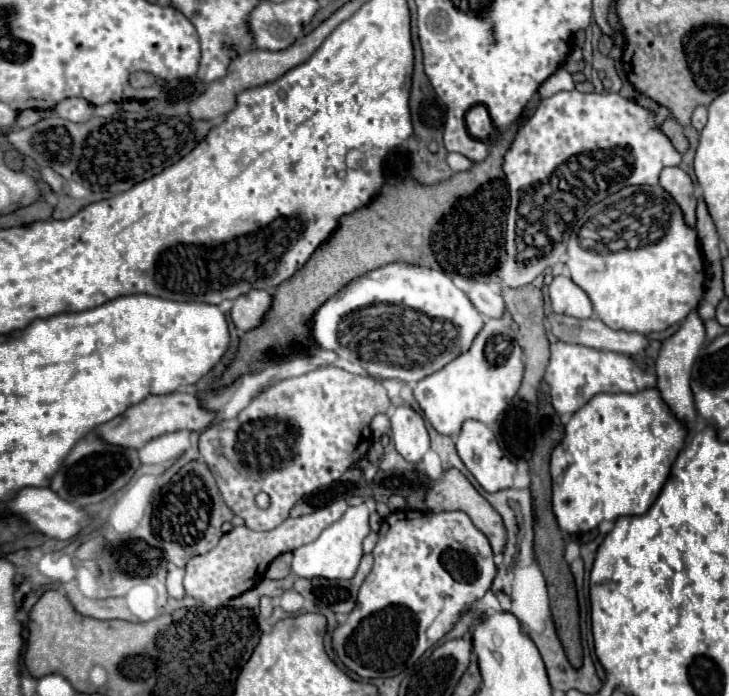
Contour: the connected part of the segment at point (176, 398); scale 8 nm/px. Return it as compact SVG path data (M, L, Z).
M168 393L168 395L148 395L144 401L130 405L120 417L108 421L108 425L98 425L94 433L108 441L110 445L120 445L126 449L140 449L150 439L164 435L166 431L204 431L214 419L214 413L204 411L196 395L190 393Z

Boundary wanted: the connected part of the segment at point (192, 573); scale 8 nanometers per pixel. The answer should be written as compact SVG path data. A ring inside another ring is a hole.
M338 499L330 503L324 509L318 509L316 513L302 515L302 517L288 517L280 527L270 529L270 531L252 531L246 525L234 527L226 535L220 537L220 543L198 557L192 557L186 565L186 575L184 575L184 589L188 597L200 599L202 603L210 607L220 607L222 603L230 601L232 597L238 597L246 593L248 589L256 587L268 569L268 565L282 553L292 553L302 545L312 543L328 525L338 521L344 511L348 509L348 503L344 499Z

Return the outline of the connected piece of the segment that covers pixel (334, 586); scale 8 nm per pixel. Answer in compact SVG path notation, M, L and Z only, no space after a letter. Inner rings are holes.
M364 555L356 575L348 581L328 581L328 579L296 579L294 589L318 607L328 607L334 613L350 613L356 605L356 595L372 569L372 555Z

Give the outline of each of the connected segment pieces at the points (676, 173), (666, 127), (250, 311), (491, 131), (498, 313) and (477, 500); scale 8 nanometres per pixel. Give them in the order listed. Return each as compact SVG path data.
M666 167L660 173L660 185L680 205L686 225L696 225L696 195L692 179L680 167Z
M666 119L666 121L660 125L660 131L672 141L672 145L674 145L674 149L676 149L678 153L686 153L686 149L688 149L688 141L686 141L686 137L684 137L682 127L678 125L678 121L674 121L674 119Z
M252 289L234 299L234 305L230 309L230 319L240 331L254 329L264 319L266 311L270 309L270 303L272 303L272 297L268 291Z
M474 105L466 113L466 127L468 127L468 133L478 141L486 141L496 135L496 129L494 129L492 119L484 105Z
M474 281L472 289L466 289L466 291L468 291L468 297L474 303L474 307L488 319L500 319L506 313L506 303L504 303L502 295L498 295L484 283Z
M450 467L450 469L444 471L444 475L438 481L428 481L424 503L430 511L464 511L472 519L472 523L488 537L494 553L504 551L506 529L504 529L504 523L502 523L502 517L492 509L492 505L472 487L472 483L458 469Z

